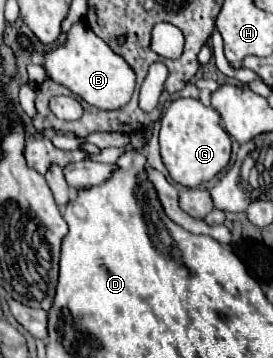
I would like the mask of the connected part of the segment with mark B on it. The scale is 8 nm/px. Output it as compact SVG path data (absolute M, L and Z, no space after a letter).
M84 23L72 25L66 43L48 49L42 55L44 55L42 67L46 69L48 79L68 87L72 93L80 95L86 103L98 109L120 109L130 101L134 93L136 75L132 73L130 65L120 55L112 53L112 49Z

